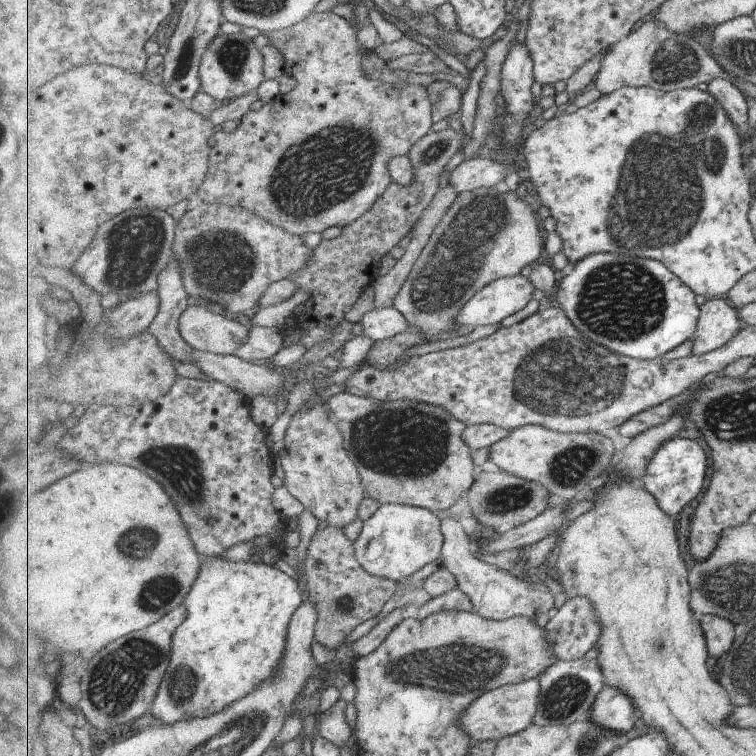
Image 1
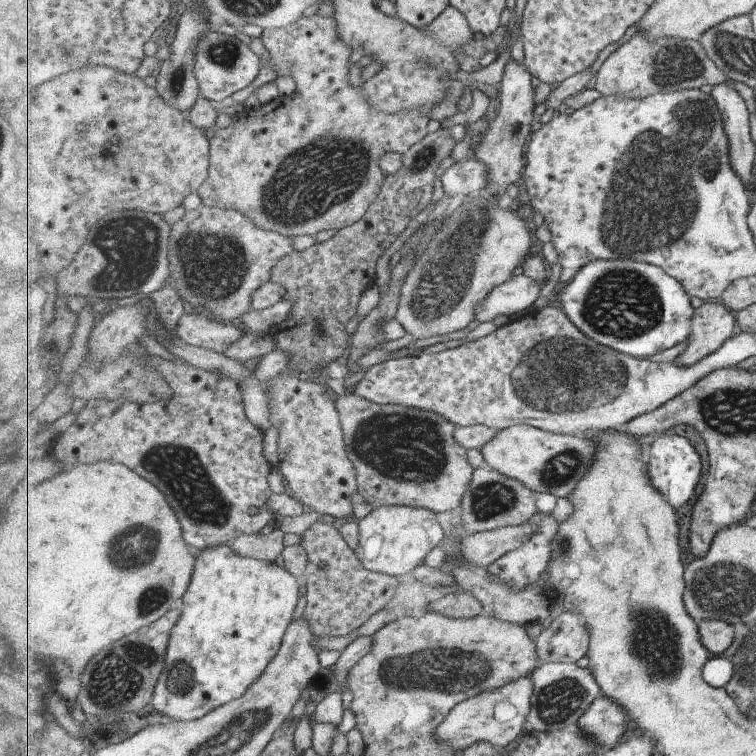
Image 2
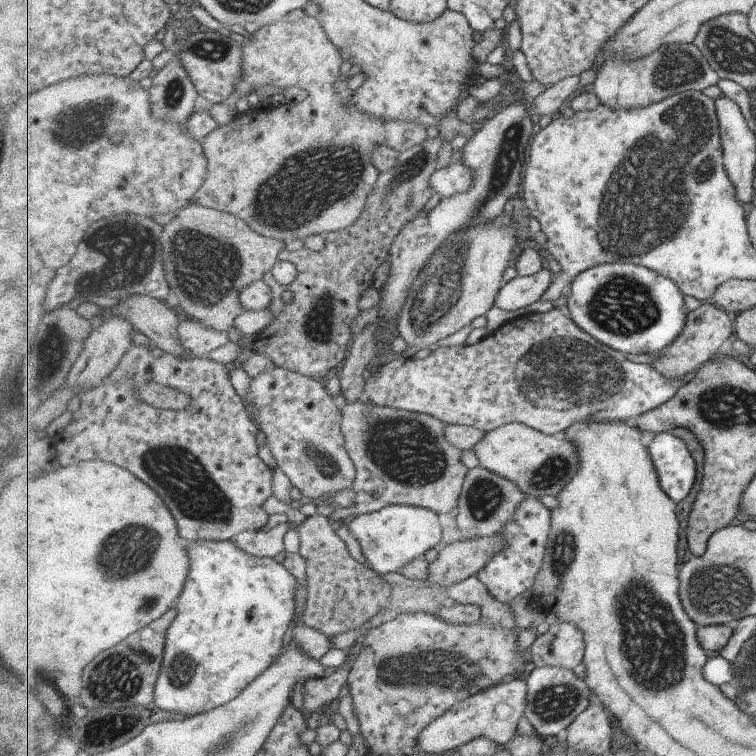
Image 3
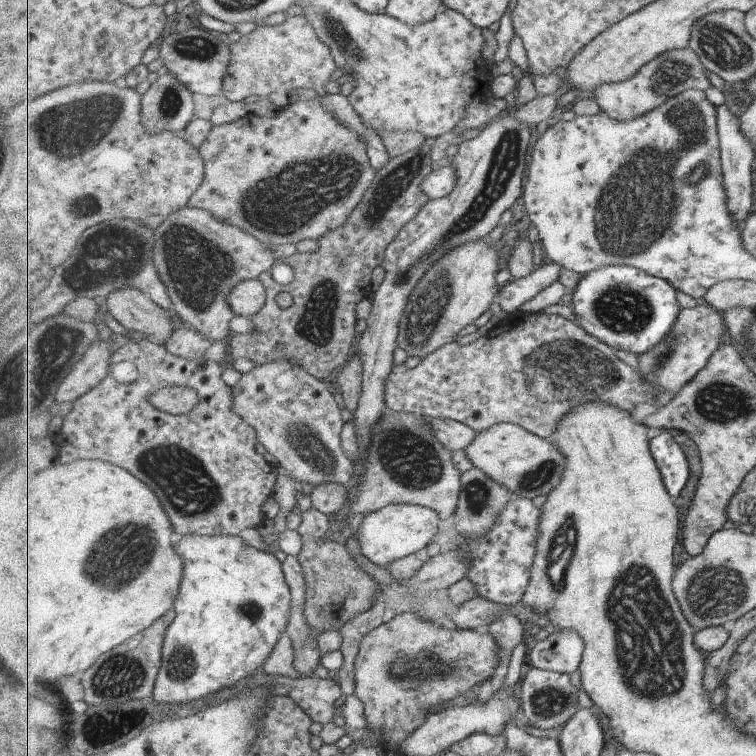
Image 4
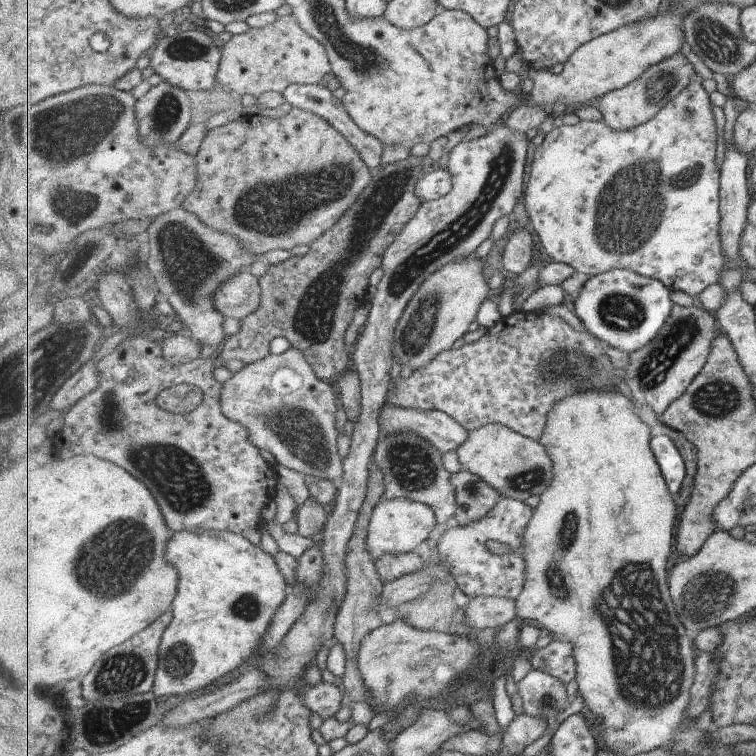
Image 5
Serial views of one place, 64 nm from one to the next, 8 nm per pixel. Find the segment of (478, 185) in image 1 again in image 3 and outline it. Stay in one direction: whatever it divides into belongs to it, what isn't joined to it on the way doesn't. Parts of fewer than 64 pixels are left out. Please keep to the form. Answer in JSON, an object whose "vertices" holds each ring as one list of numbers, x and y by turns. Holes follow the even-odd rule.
{"vertices":[[456,157,451,164,435,171,431,176,431,188,441,199,449,198,473,188,473,168]]}

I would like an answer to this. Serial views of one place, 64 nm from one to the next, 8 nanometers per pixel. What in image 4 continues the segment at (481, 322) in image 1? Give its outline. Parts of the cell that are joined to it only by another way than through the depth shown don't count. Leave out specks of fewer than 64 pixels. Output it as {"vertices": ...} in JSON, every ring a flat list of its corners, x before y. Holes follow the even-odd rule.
{"vertices":[[551,262,542,265,529,276,507,282,498,292,499,307,508,315,519,312,519,308,533,300,539,292,543,292,554,282,559,282,559,272,565,270,561,264]]}

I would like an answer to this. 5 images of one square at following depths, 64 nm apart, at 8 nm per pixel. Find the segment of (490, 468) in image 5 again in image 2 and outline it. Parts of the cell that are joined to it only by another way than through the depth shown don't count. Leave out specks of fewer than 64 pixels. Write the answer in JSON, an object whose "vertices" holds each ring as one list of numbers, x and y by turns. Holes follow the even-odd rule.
{"vertices":[[515,425,498,431,497,436,489,444,483,446,480,451,483,452,487,466,492,469,522,482,525,486,529,486,533,492,553,494,559,498,569,498,573,494,573,490,579,486,579,482,587,476,587,472,595,464,595,456,599,452,595,440,590,436,547,432,531,425]]}

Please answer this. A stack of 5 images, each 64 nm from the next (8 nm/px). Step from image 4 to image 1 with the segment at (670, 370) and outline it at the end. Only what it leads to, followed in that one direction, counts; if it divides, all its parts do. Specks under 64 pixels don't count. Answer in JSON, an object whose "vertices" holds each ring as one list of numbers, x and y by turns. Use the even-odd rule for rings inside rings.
{"vertices":[[727,298,708,299,701,307,697,332,692,339,692,355,701,356,725,346,744,327,738,308]]}

